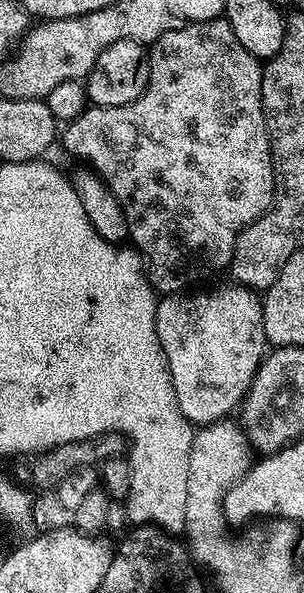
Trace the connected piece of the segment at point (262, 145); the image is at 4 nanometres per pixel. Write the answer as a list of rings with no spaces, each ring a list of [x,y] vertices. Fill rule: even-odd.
[[[215,17],[213,21],[190,21],[187,23],[177,24],[175,27],[165,31],[161,37],[152,42],[148,55],[148,82],[142,91],[142,95],[138,95],[138,99],[134,99],[134,103],[126,103],[122,107],[106,107],[105,105],[92,105],[84,110],[82,115],[78,115],[74,120],[67,122],[62,129],[62,145],[64,141],[64,149],[72,157],[77,157],[80,161],[85,161],[87,168],[95,173],[105,185],[108,186],[109,192],[116,197],[118,203],[124,212],[124,218],[128,224],[128,235],[131,244],[137,253],[140,254],[148,275],[148,281],[152,284],[153,290],[160,295],[171,295],[187,290],[195,281],[204,281],[207,277],[212,277],[215,273],[220,273],[229,268],[232,264],[232,256],[234,255],[234,246],[238,235],[246,228],[247,225],[253,225],[259,217],[263,217],[269,209],[272,208],[276,200],[276,176],[274,175],[274,167],[272,166],[272,148],[268,142],[268,128],[264,122],[264,108],[262,107],[262,75],[264,67],[261,58],[250,55],[250,51],[246,51],[246,47],[242,47],[242,43],[238,43],[238,35],[234,35],[234,27],[230,27],[230,23],[223,17]]]

